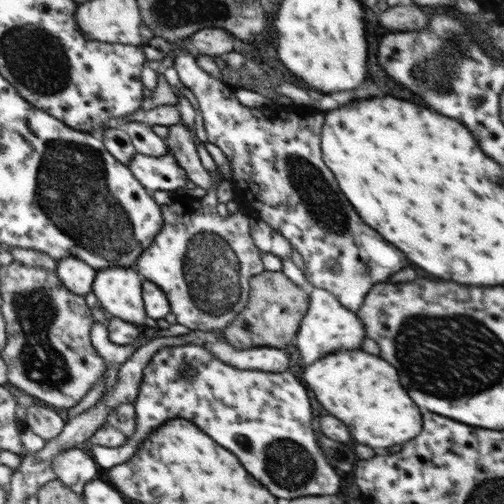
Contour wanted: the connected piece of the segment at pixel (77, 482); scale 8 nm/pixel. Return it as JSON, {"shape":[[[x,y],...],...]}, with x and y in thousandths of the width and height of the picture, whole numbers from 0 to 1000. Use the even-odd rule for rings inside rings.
{"shape":[[[153,887],[137,889],[101,913],[109,948],[121,952],[143,976],[165,980],[167,962],[188,944],[202,944],[198,925],[173,897]]]}

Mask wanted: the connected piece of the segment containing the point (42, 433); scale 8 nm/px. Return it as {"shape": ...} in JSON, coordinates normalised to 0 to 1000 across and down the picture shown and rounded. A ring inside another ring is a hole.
{"shape":[[[71,800],[54,810],[54,849],[89,875],[111,869],[125,855],[129,835],[125,819],[91,802]]]}

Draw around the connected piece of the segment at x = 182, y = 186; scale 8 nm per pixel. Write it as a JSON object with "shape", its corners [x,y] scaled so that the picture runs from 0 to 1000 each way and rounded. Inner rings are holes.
{"shape":[[[335,294],[321,310],[268,306],[254,329],[266,353],[300,383],[308,379],[361,383],[369,375],[369,359],[375,357]]]}

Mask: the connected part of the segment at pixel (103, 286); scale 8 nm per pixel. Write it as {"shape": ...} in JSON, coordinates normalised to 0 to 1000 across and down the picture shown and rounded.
{"shape":[[[224,528],[194,536],[183,565],[200,615],[276,647],[312,649],[286,615],[282,550],[266,532]]]}

